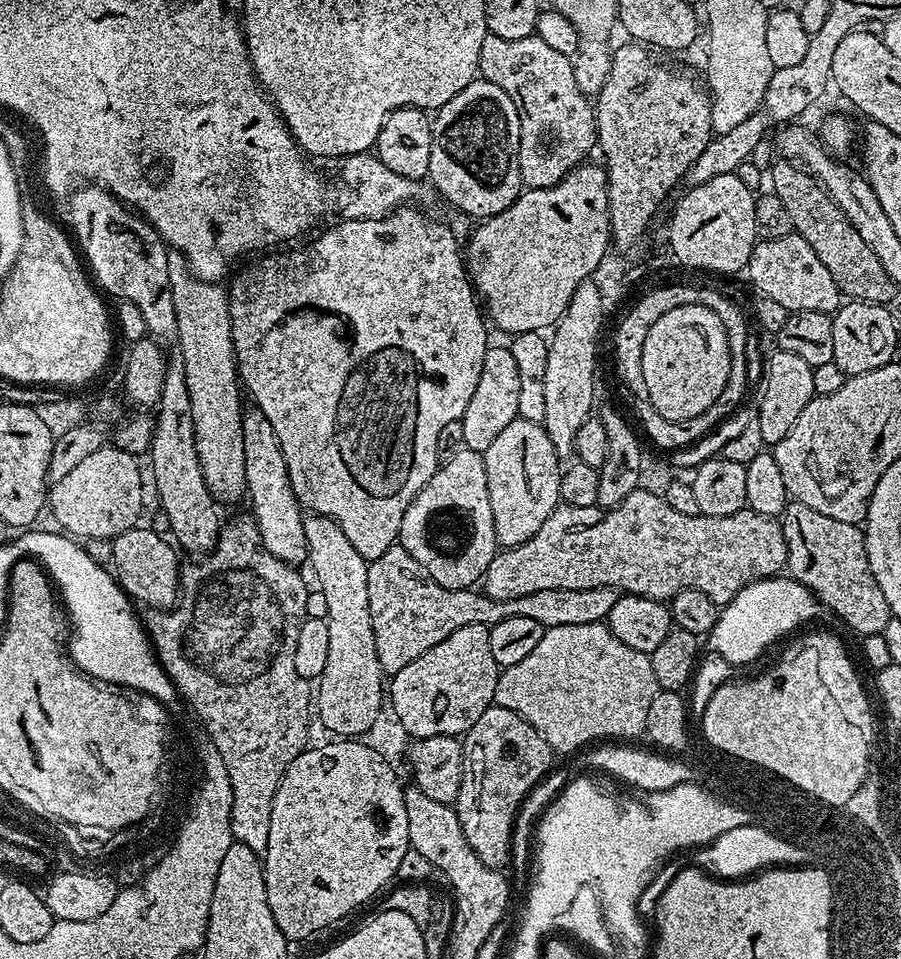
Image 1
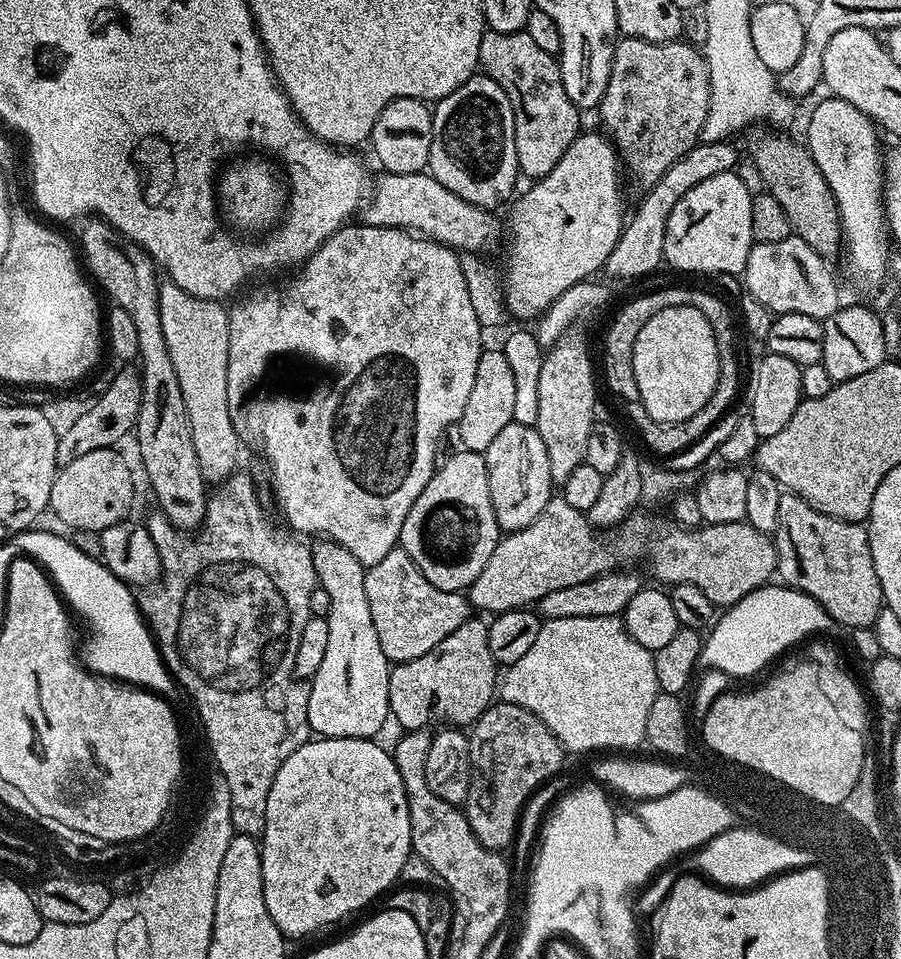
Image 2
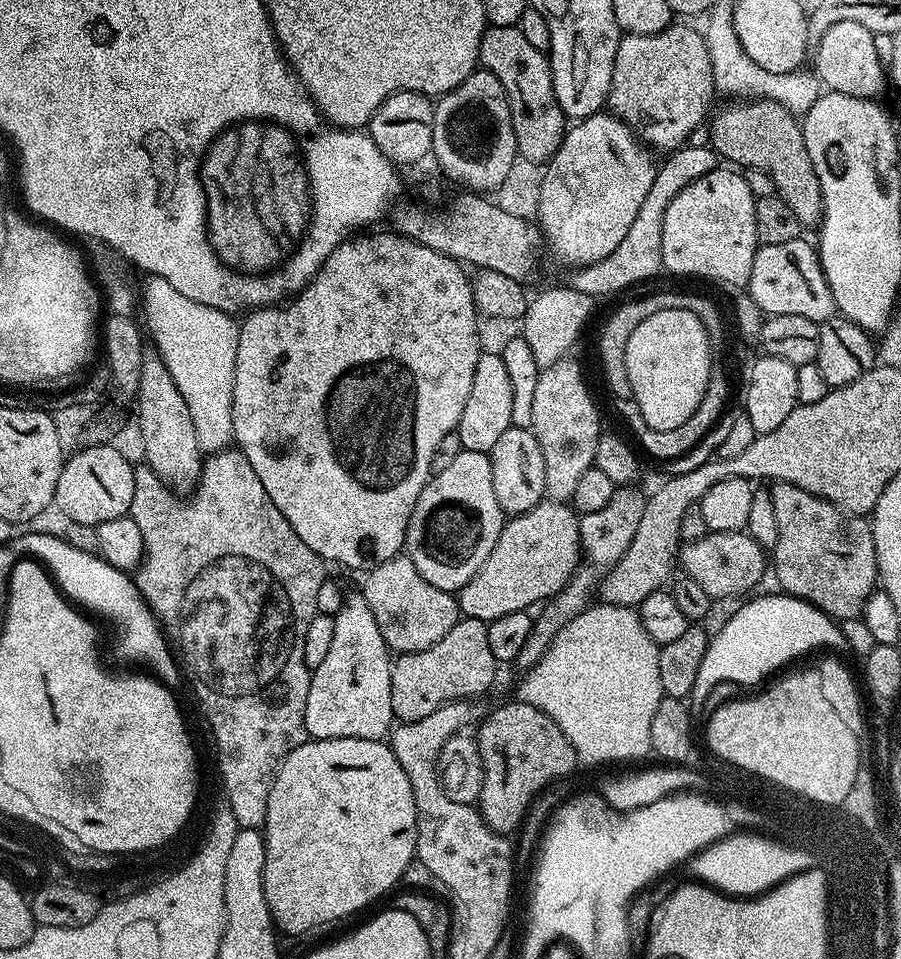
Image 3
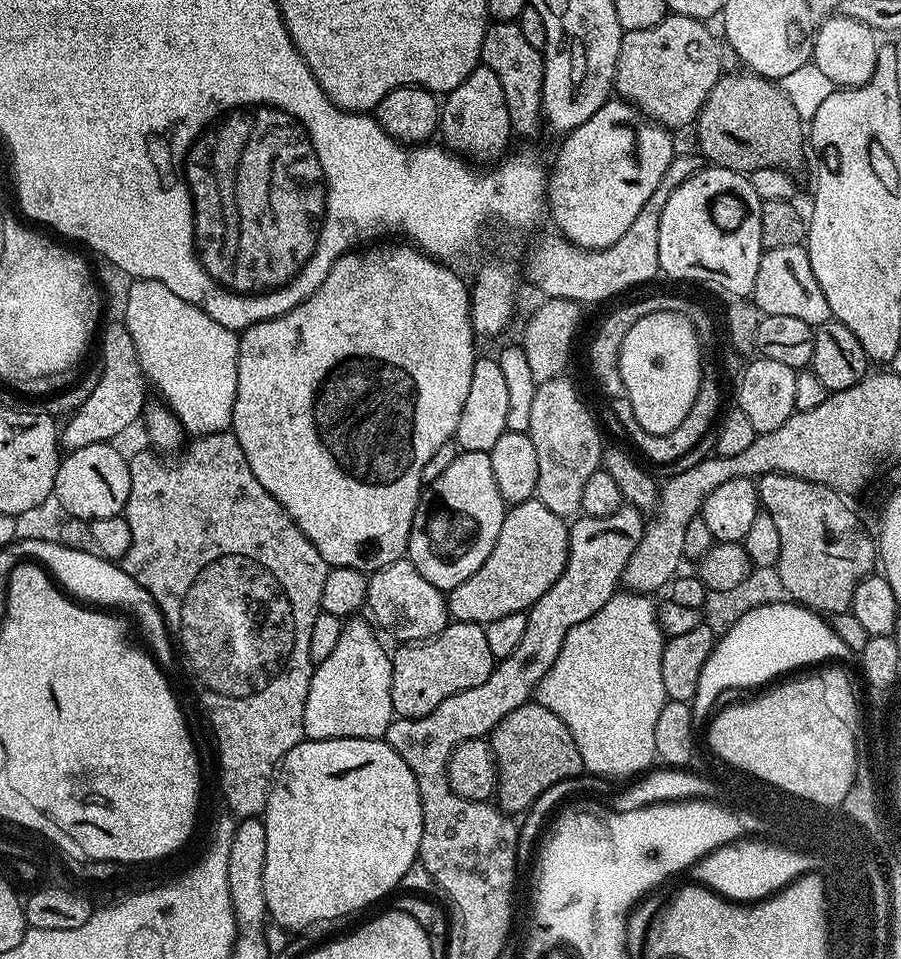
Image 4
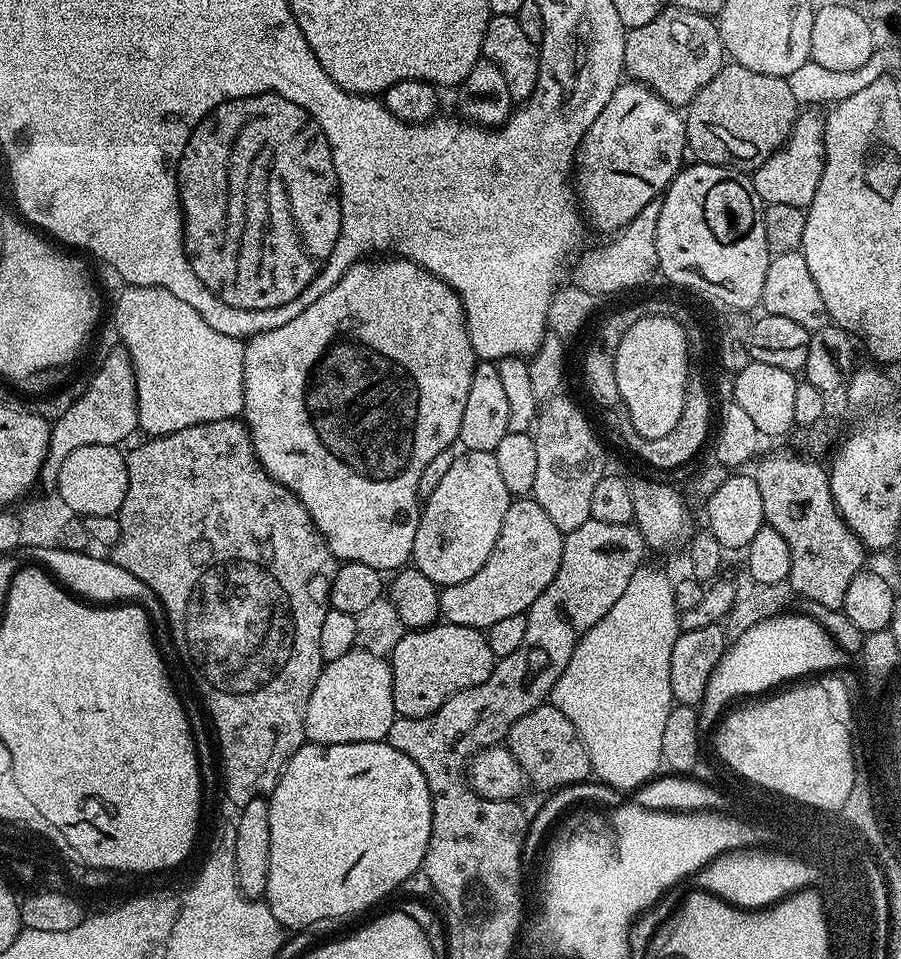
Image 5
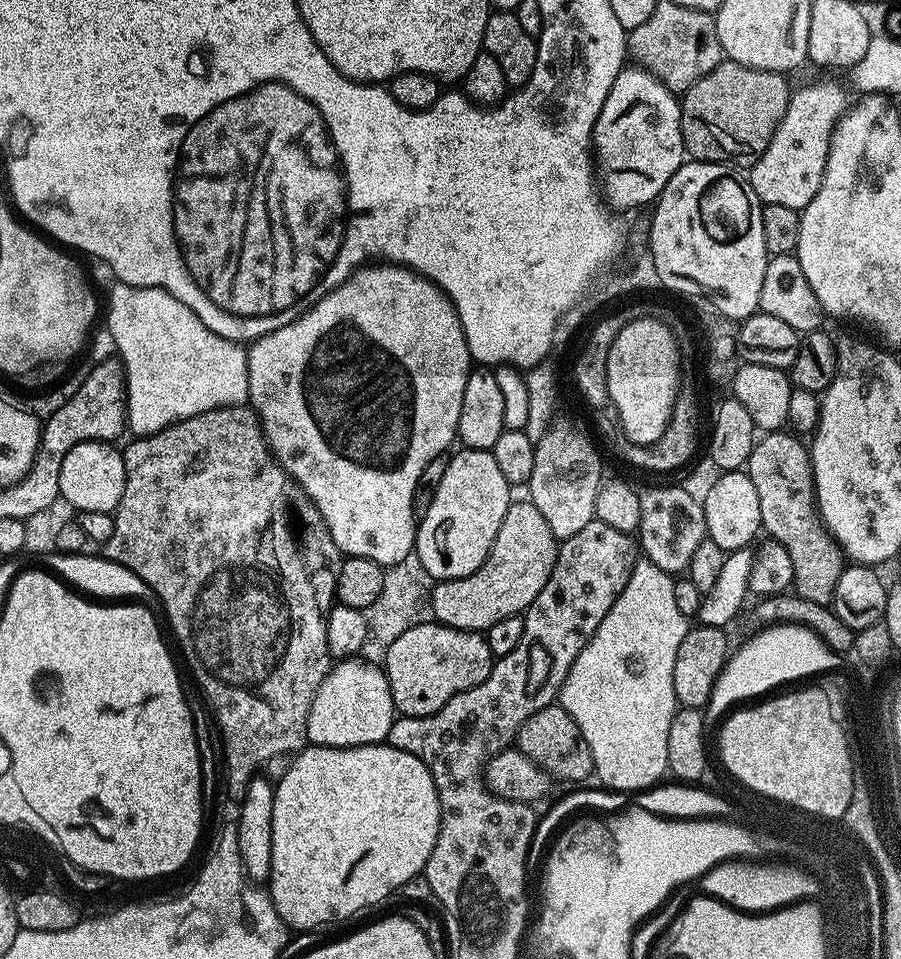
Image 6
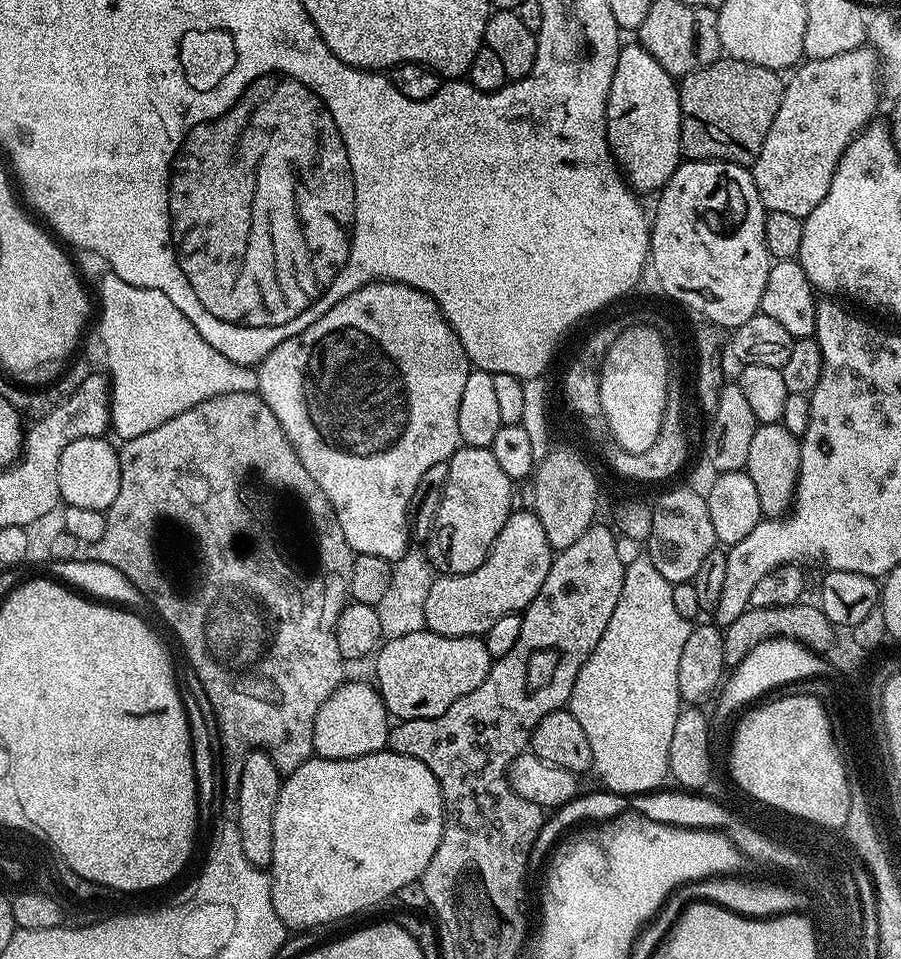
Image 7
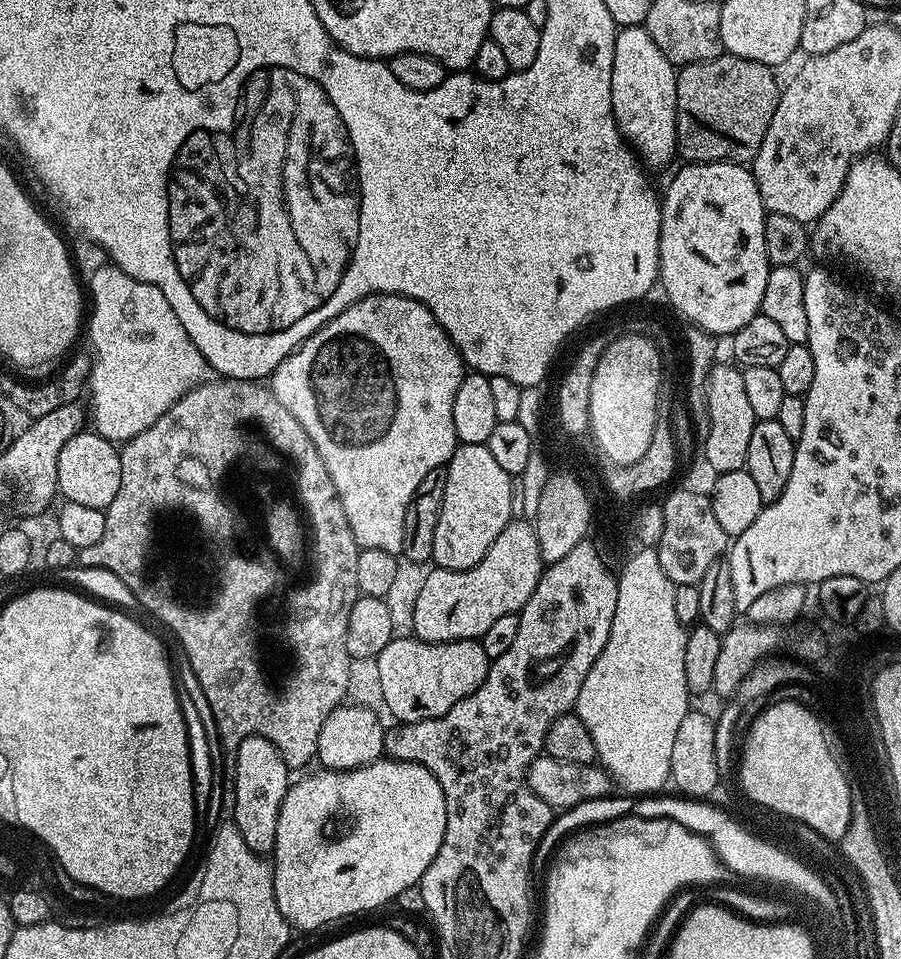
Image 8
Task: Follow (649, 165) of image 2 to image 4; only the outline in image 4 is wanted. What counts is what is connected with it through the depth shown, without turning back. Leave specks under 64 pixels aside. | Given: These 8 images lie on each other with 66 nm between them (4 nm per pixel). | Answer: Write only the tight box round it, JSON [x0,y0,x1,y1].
[615,14,722,130]

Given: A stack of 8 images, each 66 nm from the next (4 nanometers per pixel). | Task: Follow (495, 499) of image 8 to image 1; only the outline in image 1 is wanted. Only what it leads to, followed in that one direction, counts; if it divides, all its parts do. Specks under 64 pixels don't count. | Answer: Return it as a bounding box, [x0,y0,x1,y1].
[398,447,498,589]

